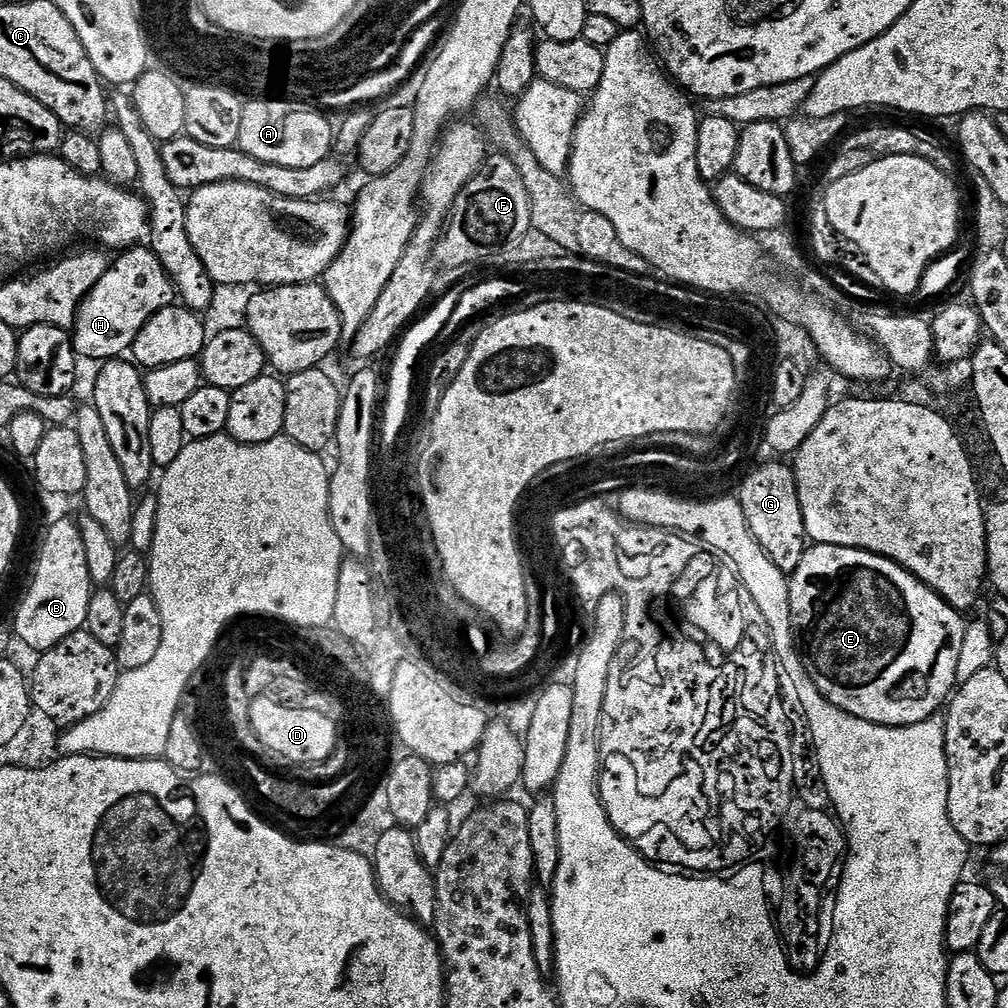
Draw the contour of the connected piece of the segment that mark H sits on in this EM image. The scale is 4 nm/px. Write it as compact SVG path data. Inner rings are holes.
M133 246L121 251L117 256L120 257L117 260L115 257L114 266L109 267L108 272L102 274L102 278L98 278L94 290L90 290L88 297L80 303L76 323L70 332L72 348L77 357L84 359L85 356L88 360L100 360L99 362L123 357L131 349L134 338L138 338L138 330L142 330L142 326L146 326L146 322L150 322L150 318L158 314L158 310L173 307L172 279L166 274L162 262L153 254L151 247Z

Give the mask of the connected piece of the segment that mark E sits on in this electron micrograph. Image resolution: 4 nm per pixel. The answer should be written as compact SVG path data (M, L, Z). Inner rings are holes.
M812 544L802 554L798 568L792 572L788 581L788 602L790 604L790 622L792 634L798 645L804 672L810 676L818 690L838 710L846 710L846 714L854 714L854 718L862 718L866 722L874 722L891 728L901 728L911 724L927 722L931 716L937 715L945 707L946 701L951 697L957 687L956 678L957 660L962 646L966 620L961 613L951 608L932 588L913 576L911 572L900 564L887 560L873 552L863 552L860 548L843 548L833 544Z

